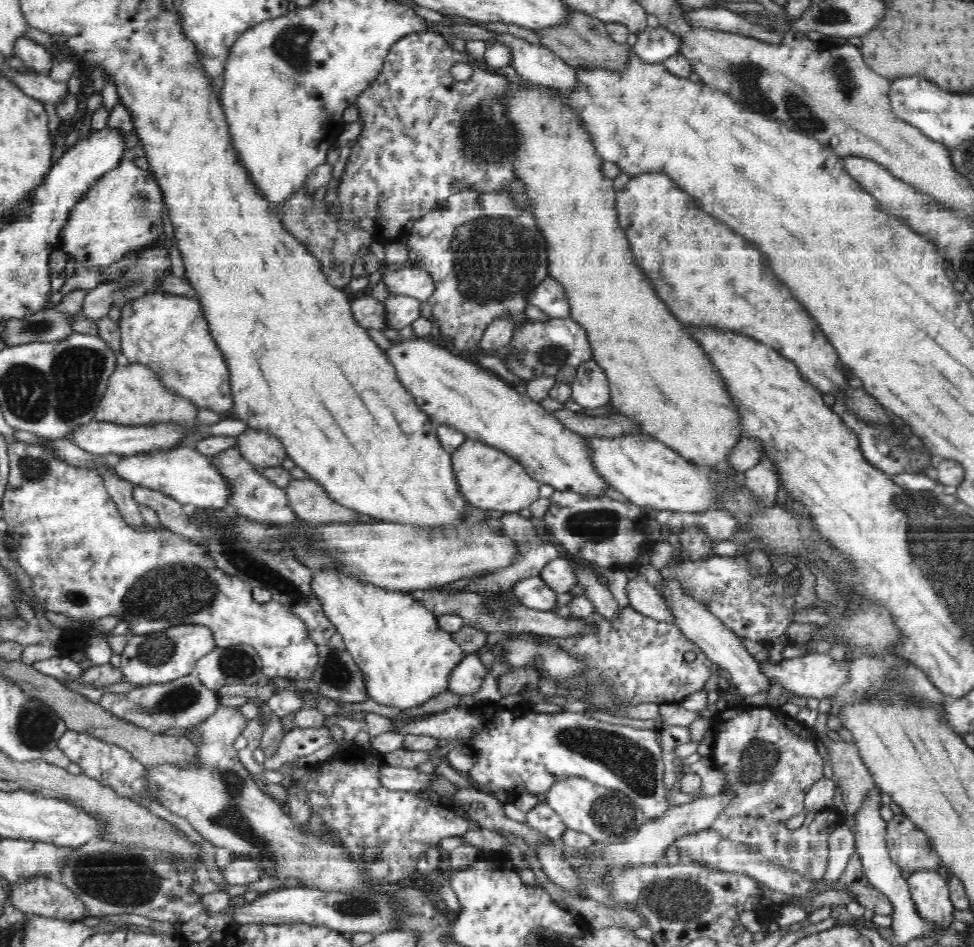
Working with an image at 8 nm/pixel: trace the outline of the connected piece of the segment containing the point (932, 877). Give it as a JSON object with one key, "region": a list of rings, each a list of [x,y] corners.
{"region":[[[912,871],[907,883],[918,915],[940,931],[950,929],[950,923],[954,920],[952,912],[956,910],[950,899],[948,880],[940,875],[940,871]]]}

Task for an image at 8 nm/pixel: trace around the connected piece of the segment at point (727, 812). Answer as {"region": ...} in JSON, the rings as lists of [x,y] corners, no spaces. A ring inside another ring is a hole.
{"region":[[[764,706],[736,714],[736,718],[728,718],[728,722],[715,726],[715,731],[716,746],[713,746],[712,760],[726,776],[726,788],[722,794],[728,796],[728,802],[708,829],[717,832],[727,842],[743,844],[750,852],[763,856],[768,863],[783,867],[783,870],[794,871],[811,882],[822,880],[828,864],[830,835],[834,828],[843,824],[843,817],[831,808],[816,813],[805,810],[807,790],[824,777],[826,762],[816,750],[816,736],[811,729],[803,727],[794,717],[770,712],[768,706]],[[800,812],[805,812],[803,824],[796,829],[787,829],[784,822]]]}

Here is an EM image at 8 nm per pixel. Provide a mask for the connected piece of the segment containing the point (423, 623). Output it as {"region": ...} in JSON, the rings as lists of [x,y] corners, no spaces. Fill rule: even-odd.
{"region":[[[334,568],[314,572],[311,590],[364,674],[368,695],[375,703],[405,710],[449,690],[450,673],[466,654],[410,592],[378,588]]]}

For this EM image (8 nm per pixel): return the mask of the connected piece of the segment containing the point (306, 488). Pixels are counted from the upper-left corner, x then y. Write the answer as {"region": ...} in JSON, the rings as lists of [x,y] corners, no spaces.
{"region":[[[293,479],[284,491],[292,511],[310,525],[359,523],[359,512],[338,504],[317,480]]]}

